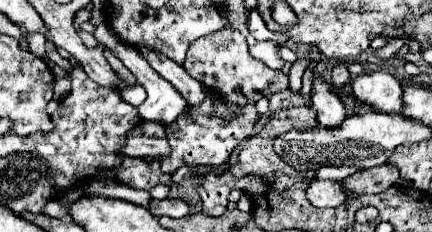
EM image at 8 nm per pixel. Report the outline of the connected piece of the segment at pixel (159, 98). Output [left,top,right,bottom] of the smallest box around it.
[93,23,187,123]

